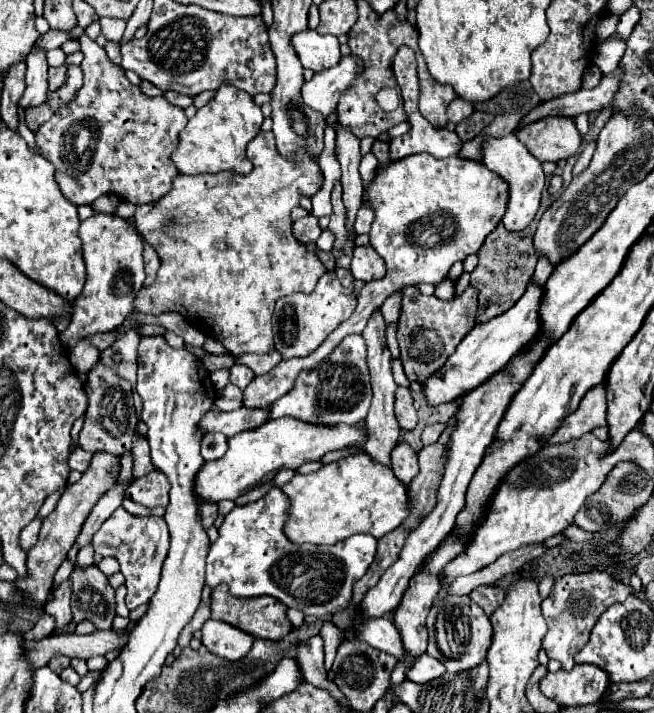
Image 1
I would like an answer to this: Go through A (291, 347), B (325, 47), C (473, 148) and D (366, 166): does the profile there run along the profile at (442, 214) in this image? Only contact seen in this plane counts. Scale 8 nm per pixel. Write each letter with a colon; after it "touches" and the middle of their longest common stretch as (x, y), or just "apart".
A: touches (327, 335)
B: apart
C: touches (468, 158)
D: touches (372, 178)

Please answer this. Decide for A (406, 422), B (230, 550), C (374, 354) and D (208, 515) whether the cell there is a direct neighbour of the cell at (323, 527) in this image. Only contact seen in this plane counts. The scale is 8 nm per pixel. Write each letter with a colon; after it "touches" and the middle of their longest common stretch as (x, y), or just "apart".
A: apart
B: touches (313, 543)
C: touches (374, 460)
D: apart

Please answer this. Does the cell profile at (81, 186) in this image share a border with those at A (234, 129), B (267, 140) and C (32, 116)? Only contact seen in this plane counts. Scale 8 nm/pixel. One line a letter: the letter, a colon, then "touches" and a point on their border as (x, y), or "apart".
A: touches (175, 149)
B: touches (162, 196)
C: touches (44, 122)

